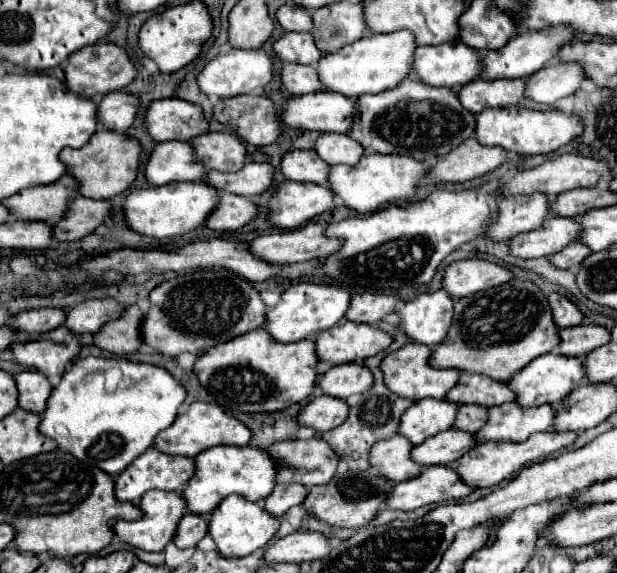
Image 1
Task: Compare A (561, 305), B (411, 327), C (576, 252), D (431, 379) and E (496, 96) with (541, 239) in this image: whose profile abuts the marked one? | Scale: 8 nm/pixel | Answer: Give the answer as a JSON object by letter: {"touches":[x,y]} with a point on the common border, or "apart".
{"A":"apart","B":"apart","C":{"touches":[562,248]},"D":"apart","E":"apart"}

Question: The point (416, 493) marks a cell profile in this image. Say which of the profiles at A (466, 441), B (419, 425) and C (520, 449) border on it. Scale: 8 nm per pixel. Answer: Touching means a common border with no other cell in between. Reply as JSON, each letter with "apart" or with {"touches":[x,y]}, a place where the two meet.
{"A":{"touches":[438,464]},"B":"apart","C":{"touches":[460,480]}}

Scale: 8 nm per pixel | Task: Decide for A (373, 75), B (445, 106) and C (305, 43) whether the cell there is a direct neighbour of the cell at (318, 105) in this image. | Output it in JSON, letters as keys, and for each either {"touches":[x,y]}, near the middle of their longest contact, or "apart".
{"A":{"touches":[341,93]},"B":{"touches":[355,117]},"C":"apart"}

